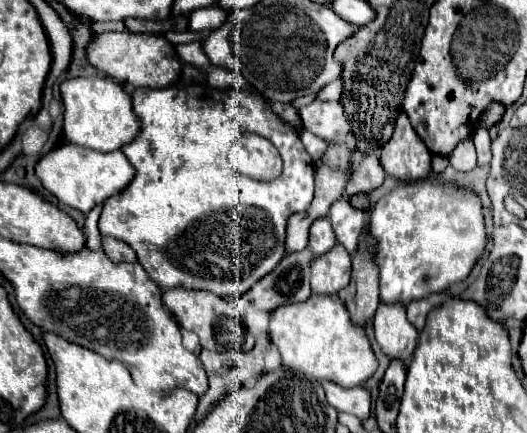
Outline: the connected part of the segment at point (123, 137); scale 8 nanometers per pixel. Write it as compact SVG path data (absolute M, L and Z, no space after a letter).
M107 76L65 80L59 92L63 100L63 136L67 142L97 152L113 152L137 136L139 122L131 108L131 96L115 80Z

